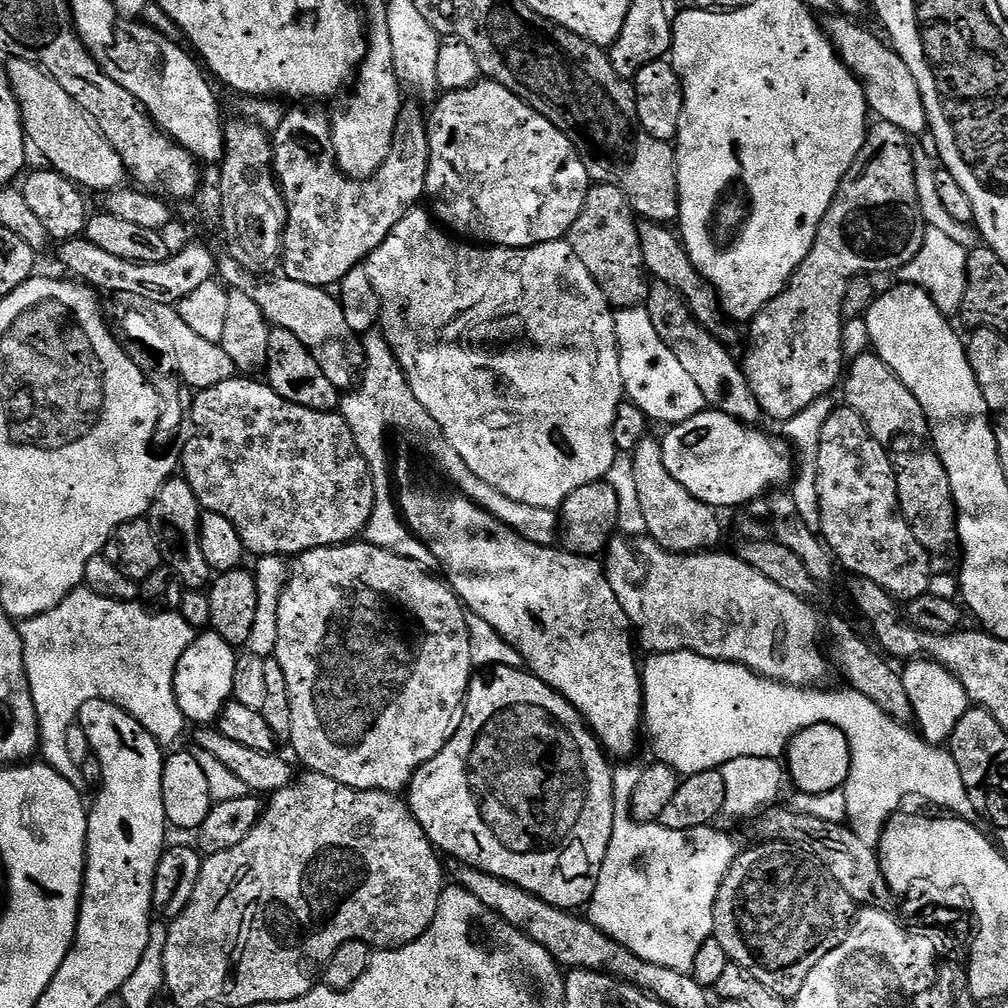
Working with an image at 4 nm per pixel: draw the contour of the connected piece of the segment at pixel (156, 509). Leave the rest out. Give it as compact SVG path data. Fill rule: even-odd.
M180 474L164 483L148 507L146 519L150 522L150 530L154 530L154 538L160 543L160 559L167 568L174 570L185 589L207 589L214 579L210 562L206 562L202 554L202 542L198 542L201 511L194 490L190 490L190 482Z

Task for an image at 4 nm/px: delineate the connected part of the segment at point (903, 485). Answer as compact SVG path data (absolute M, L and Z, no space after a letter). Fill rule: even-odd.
M908 438L899 441L900 449L891 453L892 464L896 468L896 485L898 486L898 498L900 499L900 512L906 518L910 530L914 530L914 538L922 542L922 546L929 554L936 552L944 556L947 552L956 552L960 543L958 534L958 522L956 521L956 504L952 501L950 490L950 474L946 474L946 466L937 458L931 447L912 448L913 441Z

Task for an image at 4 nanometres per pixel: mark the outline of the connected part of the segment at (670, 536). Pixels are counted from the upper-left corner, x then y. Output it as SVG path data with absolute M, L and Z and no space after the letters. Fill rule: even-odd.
M645 438L631 453L639 503L646 517L646 533L668 552L706 552L717 547L720 540L720 520L717 509L702 503L677 482L674 474L662 462L661 441Z

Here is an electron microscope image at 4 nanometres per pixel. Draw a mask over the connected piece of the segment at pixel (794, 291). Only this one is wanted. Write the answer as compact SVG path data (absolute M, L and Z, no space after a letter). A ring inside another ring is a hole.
M877 119L869 127L868 136L864 140L864 145L858 154L858 158L854 158L850 170L846 170L846 178L842 178L842 182L834 194L834 202L830 202L830 210L826 210L826 214L818 226L818 234L814 238L814 246L810 250L810 254L806 254L806 258L802 258L798 270L788 279L788 284L782 290L782 294L778 294L759 314L752 317L750 321L752 333L748 336L748 353L742 356L742 367L746 382L750 386L754 398L758 400L761 413L767 419L769 416L770 419L778 420L778 422L788 421L794 418L796 414L800 414L811 403L818 401L823 396L828 396L831 393L831 388L835 384L837 387L841 383L842 377L846 372L846 357L844 355L844 347L842 346L842 334L844 333L844 325L846 323L844 319L844 299L846 298L846 290L850 281L856 276L886 271L888 268L888 255L891 252L893 269L899 270L906 267L910 262L914 262L914 257L918 255L918 250L922 250L926 225L924 223L924 215L922 214L922 206L918 202L916 168L912 165L913 149L911 147L908 148L908 144L910 144L910 137L902 130L898 130L898 126L890 126L890 122Z

